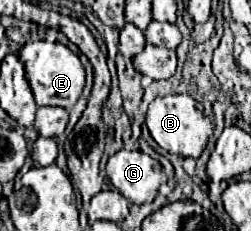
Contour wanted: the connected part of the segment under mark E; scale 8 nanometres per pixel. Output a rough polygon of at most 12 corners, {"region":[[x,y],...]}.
{"region":[[30,41],[20,61],[36,105],[72,109],[84,67],[62,43]]}

